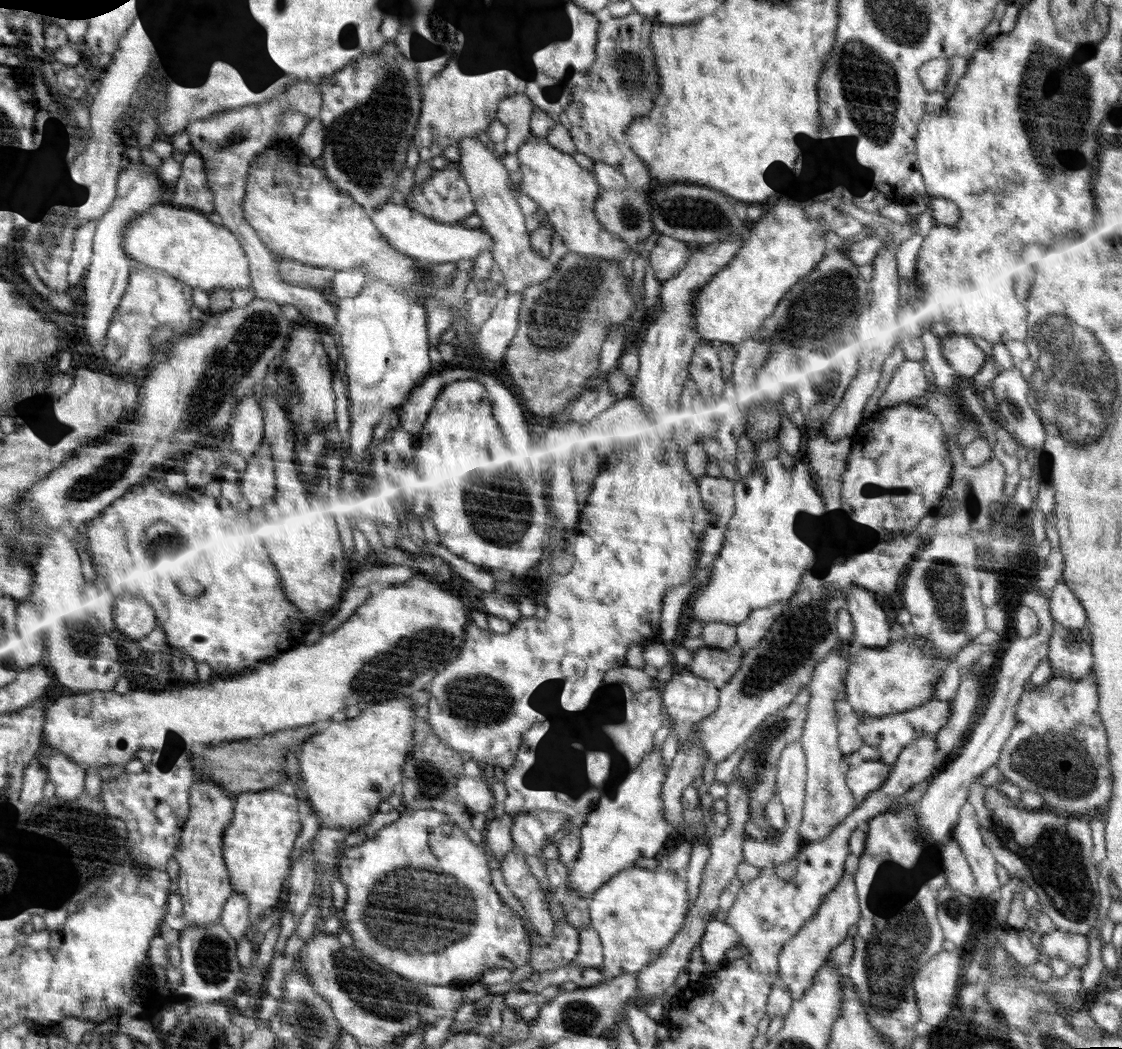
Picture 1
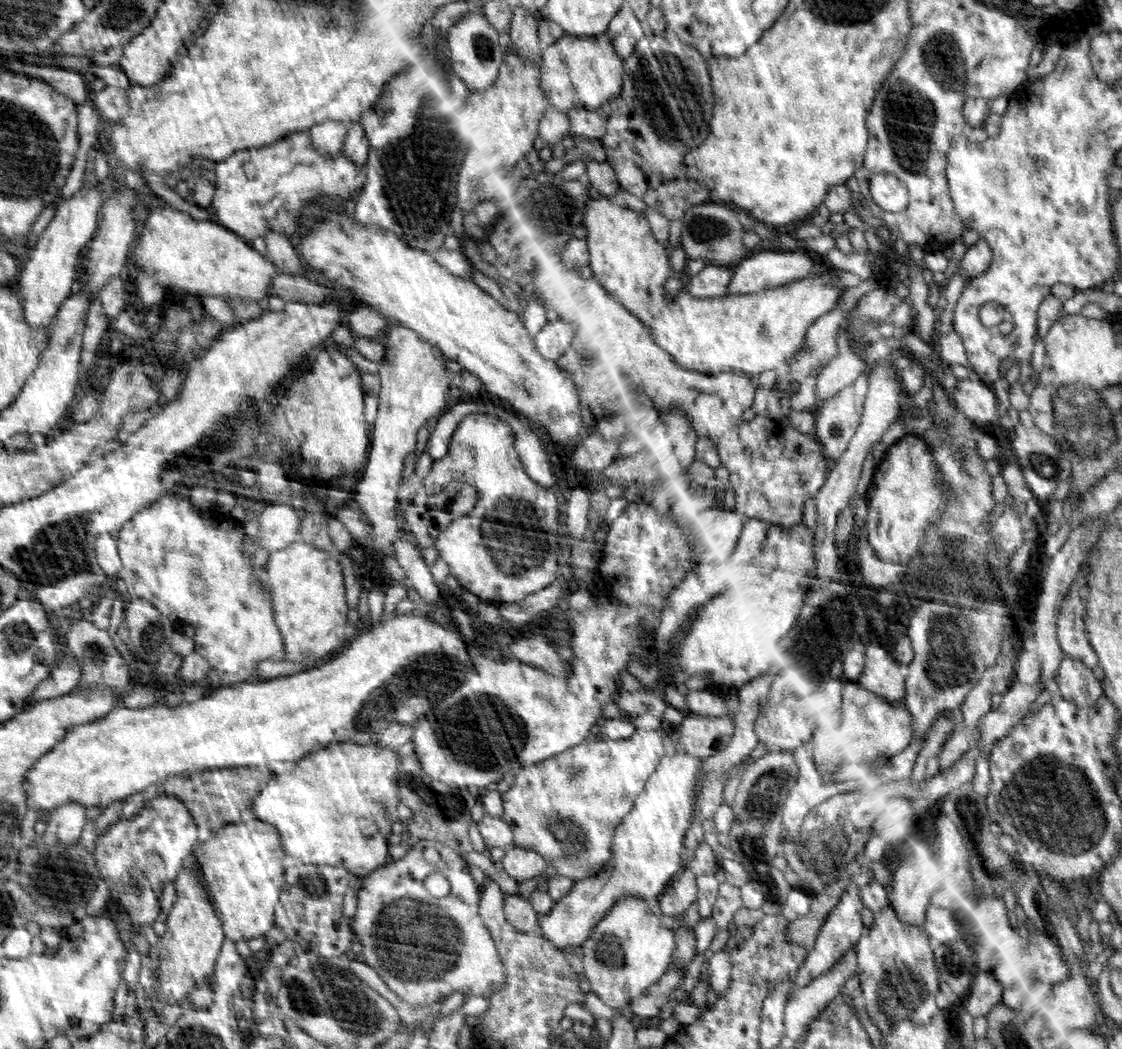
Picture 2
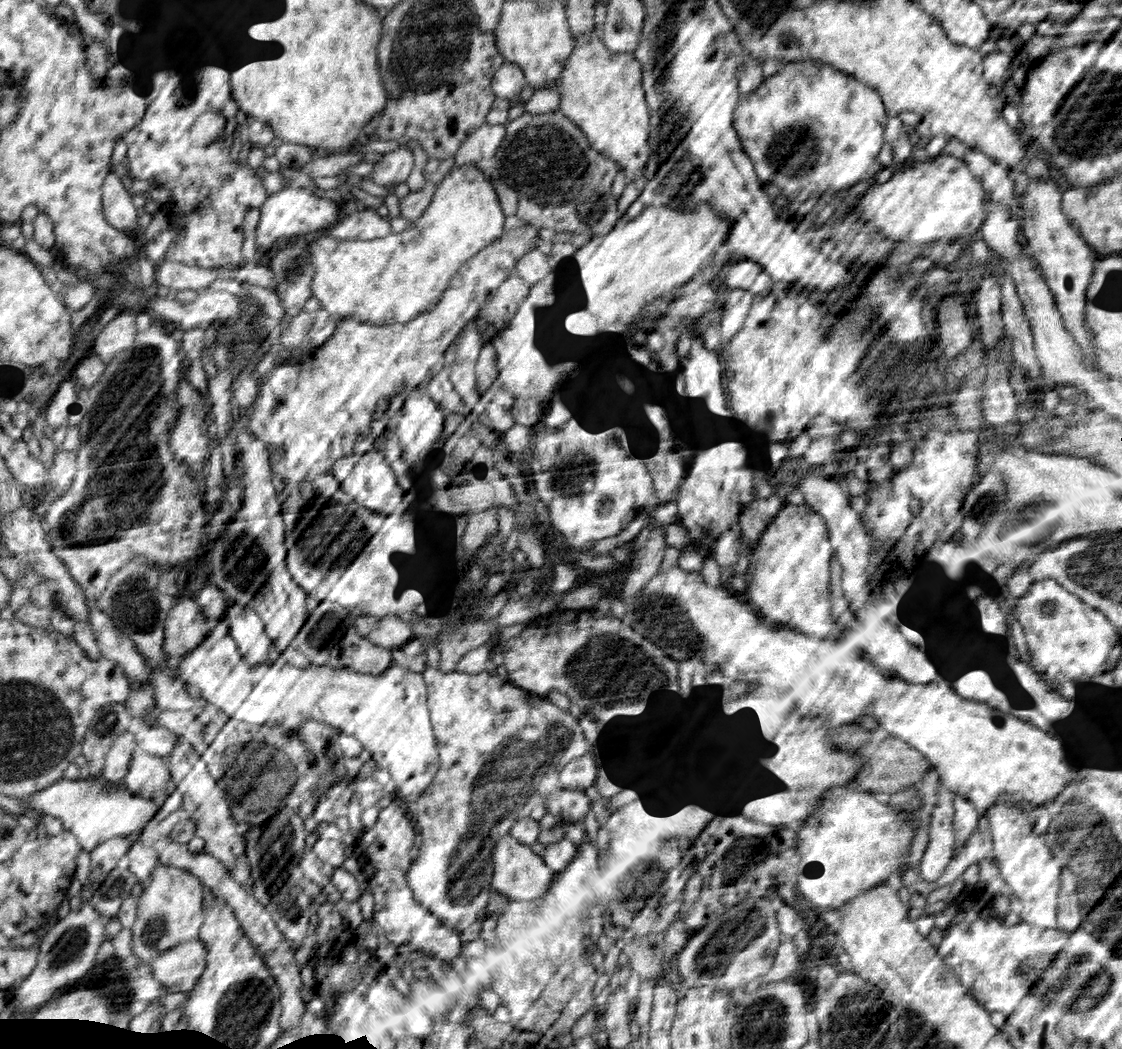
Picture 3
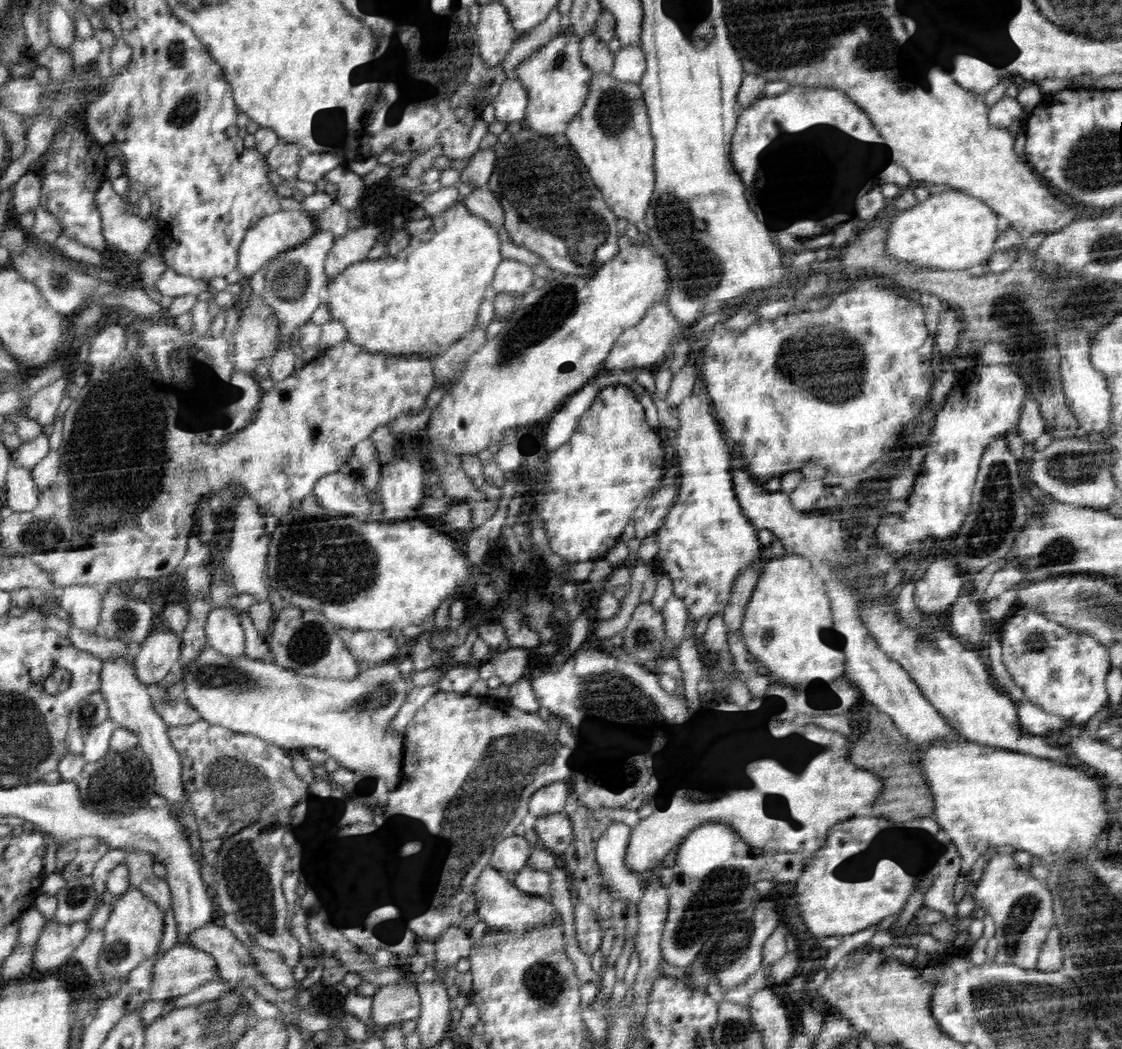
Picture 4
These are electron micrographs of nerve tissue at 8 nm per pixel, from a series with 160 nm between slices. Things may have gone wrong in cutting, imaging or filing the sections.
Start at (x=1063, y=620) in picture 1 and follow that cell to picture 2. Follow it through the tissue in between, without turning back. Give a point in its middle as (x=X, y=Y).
(x=1071, y=634)

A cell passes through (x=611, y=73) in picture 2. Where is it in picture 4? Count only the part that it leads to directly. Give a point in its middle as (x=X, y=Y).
(x=554, y=78)

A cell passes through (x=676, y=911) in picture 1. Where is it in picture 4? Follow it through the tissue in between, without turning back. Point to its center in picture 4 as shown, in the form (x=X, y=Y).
(x=469, y=763)

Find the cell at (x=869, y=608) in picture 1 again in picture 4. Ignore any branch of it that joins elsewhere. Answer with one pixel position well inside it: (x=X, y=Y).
(x=159, y=651)

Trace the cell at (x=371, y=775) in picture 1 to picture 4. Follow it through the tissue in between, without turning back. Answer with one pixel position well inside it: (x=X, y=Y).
(x=780, y=788)

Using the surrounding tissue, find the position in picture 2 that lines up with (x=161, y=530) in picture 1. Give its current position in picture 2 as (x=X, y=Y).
(x=187, y=547)

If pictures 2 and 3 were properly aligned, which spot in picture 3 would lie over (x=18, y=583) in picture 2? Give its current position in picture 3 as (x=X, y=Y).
(x=1057, y=554)

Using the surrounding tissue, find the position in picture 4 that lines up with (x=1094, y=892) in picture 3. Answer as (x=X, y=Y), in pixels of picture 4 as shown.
(x=1077, y=927)

